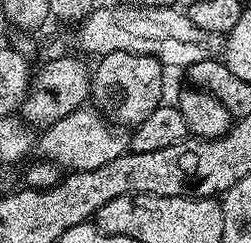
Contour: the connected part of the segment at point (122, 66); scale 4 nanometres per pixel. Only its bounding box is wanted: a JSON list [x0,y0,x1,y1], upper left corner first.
[90,52,164,128]

